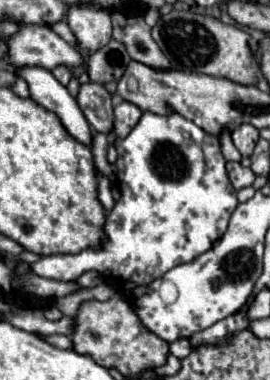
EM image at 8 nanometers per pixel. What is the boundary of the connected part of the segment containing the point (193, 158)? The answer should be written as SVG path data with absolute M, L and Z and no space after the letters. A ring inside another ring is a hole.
M144 112L134 130L124 140L116 138L114 146L118 150L116 178L122 196L114 204L112 212L106 216L104 238L100 240L100 246L86 248L78 254L44 256L42 260L34 262L34 274L66 282L76 280L88 270L96 270L106 282L118 288L146 286L170 268L190 262L198 254L210 250L210 246L214 246L214 242L226 232L230 214L238 206L238 200L234 186L230 186L230 178L226 174L226 160L220 152L220 140L216 136L206 134L192 120L180 114L158 116L152 112Z

